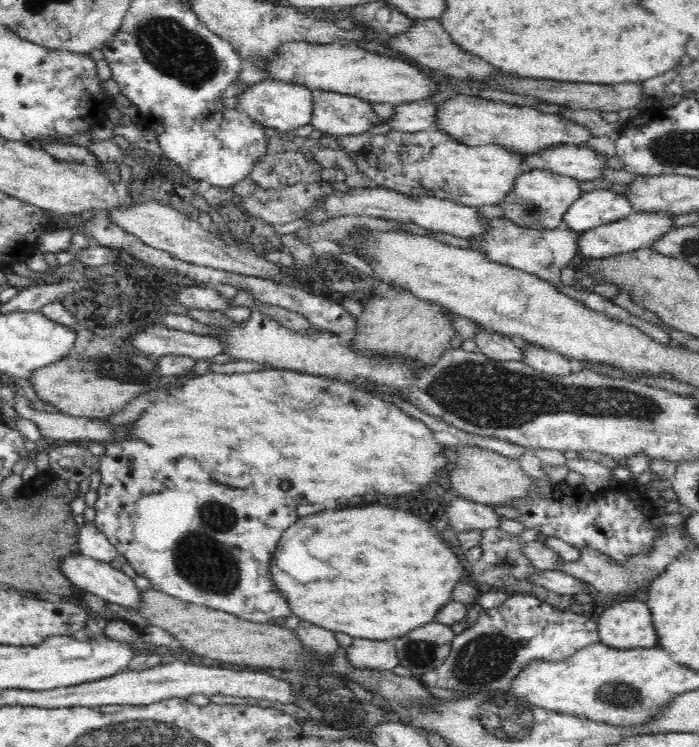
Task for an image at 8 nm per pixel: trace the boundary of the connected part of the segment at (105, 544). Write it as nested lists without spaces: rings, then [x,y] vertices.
[[[95,521],[86,522],[80,529],[79,543],[83,554],[107,563],[119,554],[108,535],[99,530]]]

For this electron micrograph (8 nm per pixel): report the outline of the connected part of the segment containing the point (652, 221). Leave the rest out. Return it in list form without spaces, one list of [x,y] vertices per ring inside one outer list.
[[[631,213],[624,220],[580,232],[576,238],[577,259],[604,258],[648,248],[655,241],[658,241],[658,238],[661,238],[666,232],[671,230],[671,220],[671,218],[667,218],[664,215]]]

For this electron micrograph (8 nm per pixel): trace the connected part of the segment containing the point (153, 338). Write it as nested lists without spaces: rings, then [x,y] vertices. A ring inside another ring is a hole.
[[[160,323],[147,325],[142,332],[126,338],[132,348],[154,360],[167,358],[212,359],[223,349],[213,338],[205,338],[184,330],[172,330]]]

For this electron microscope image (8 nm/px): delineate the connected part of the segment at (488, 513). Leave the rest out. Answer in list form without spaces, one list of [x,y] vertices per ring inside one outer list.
[[[463,496],[460,500],[454,500],[454,504],[448,508],[448,517],[452,529],[457,533],[499,529],[503,519],[492,506],[465,499]]]

